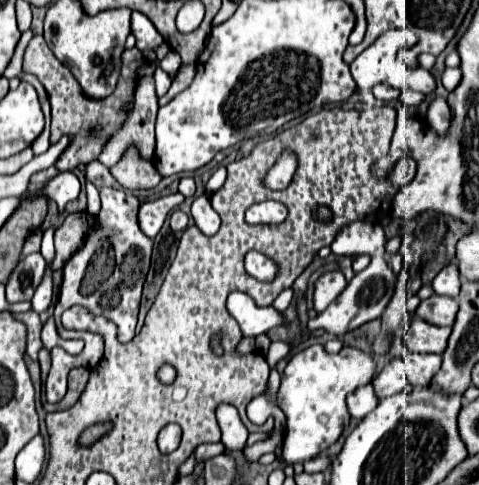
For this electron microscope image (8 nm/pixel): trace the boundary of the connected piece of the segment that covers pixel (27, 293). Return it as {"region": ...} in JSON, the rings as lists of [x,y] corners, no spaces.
{"region":[[[42,254],[24,256],[16,266],[10,282],[6,284],[6,300],[10,304],[32,300],[32,294],[44,276],[44,268],[46,260],[42,258]]]}

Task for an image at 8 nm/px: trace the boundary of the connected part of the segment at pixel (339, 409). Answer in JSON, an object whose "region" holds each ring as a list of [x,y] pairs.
{"region":[[[314,344],[292,356],[278,392],[278,406],[286,414],[286,432],[282,456],[286,464],[304,464],[328,450],[350,426],[346,398],[360,386],[374,380],[376,356],[358,348],[344,346],[338,354],[330,354],[322,344]]]}

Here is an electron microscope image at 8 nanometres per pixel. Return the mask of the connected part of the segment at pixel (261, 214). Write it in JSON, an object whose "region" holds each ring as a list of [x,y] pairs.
{"region":[[[274,200],[260,202],[248,208],[246,222],[248,224],[280,224],[288,216],[288,210],[284,204],[278,204]]]}

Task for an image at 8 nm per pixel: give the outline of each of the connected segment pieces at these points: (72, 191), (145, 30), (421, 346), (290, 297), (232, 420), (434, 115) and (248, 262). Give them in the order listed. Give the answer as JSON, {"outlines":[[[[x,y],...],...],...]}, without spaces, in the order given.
{"outlines":[[[[60,172],[42,190],[32,192],[30,196],[36,196],[40,192],[44,192],[50,200],[56,200],[58,208],[62,212],[68,202],[72,202],[72,200],[78,198],[78,194],[80,194],[80,180],[78,180],[78,176],[74,172]]],[[[132,12],[132,34],[136,36],[136,46],[140,50],[158,50],[164,42],[162,34],[158,34],[156,26],[142,12]]],[[[418,316],[406,330],[406,346],[410,352],[422,354],[442,354],[446,350],[446,342],[450,336],[450,328],[440,328],[420,320]]],[[[288,288],[288,290],[284,290],[284,292],[274,300],[274,308],[280,310],[280,312],[284,312],[292,302],[294,302],[294,290]]],[[[222,404],[216,410],[216,418],[218,418],[220,430],[222,430],[222,444],[226,446],[226,450],[228,452],[242,450],[246,444],[246,438],[248,438],[248,430],[240,420],[238,410],[230,404]]],[[[442,98],[434,100],[434,102],[430,104],[430,108],[428,108],[426,118],[428,118],[430,126],[434,128],[434,132],[436,132],[438,136],[446,134],[446,128],[450,126],[450,106],[448,106],[448,102],[442,100]]],[[[251,250],[245,255],[244,265],[248,274],[252,274],[254,278],[264,280],[264,282],[270,282],[278,272],[276,264],[270,262],[270,258],[255,250]]]]}

